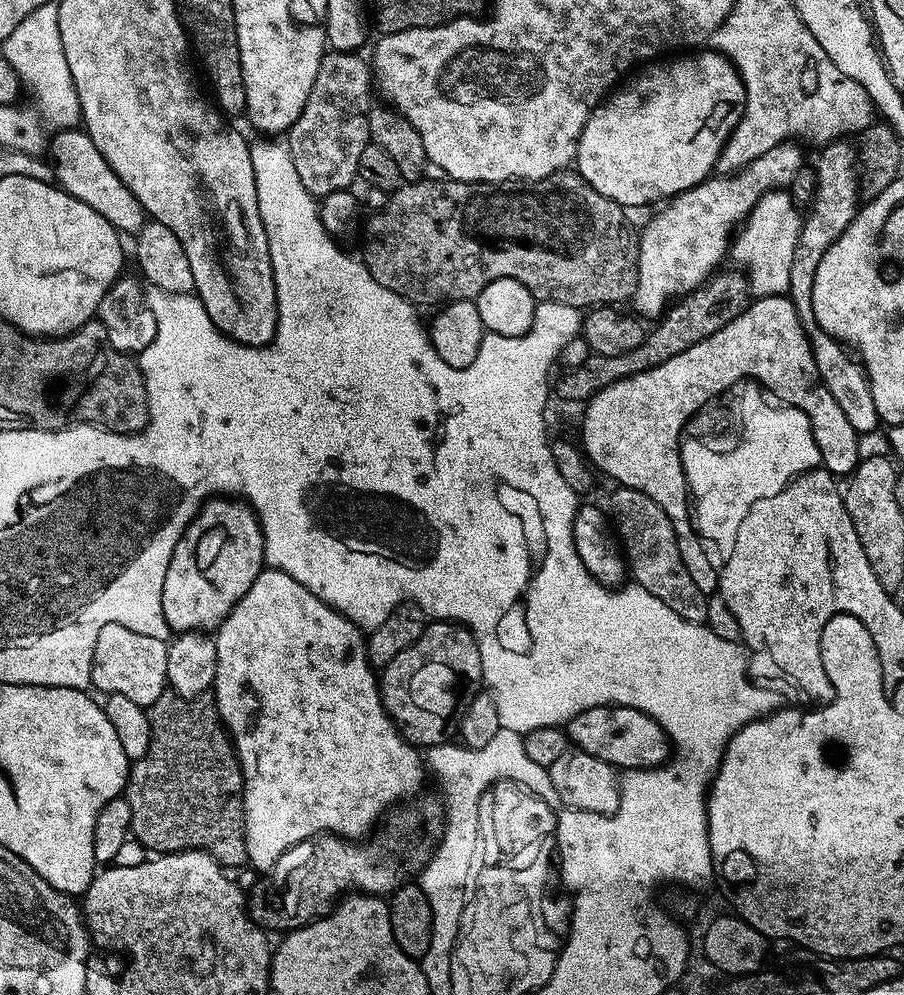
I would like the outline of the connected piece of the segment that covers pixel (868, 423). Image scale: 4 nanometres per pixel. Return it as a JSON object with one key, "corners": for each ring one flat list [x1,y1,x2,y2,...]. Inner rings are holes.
{"corners":[[841,138,819,149,820,157,814,163,816,174,816,193,811,208,803,217,798,246,794,246,794,262,790,266,790,286,787,297,794,310,798,310,798,318,808,335,810,350,814,354,814,366,818,366,820,381,830,390,834,402,846,414,850,426,854,426,857,434,874,432,881,427,878,409,874,406,874,394,870,394,868,374,863,364,845,345,835,340,814,318,814,274,818,274,818,262,822,262,822,254,834,246,836,239,850,226,855,218,862,197,860,192,860,174,858,171,858,148,854,143]]}

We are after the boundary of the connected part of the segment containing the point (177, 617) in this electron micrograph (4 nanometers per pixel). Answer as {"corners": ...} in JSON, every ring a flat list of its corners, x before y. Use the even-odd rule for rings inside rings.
{"corners":[[239,498,207,501,178,538,170,566,166,566,166,582,162,582,164,621,176,634,215,629,265,567,264,535,251,507]]}

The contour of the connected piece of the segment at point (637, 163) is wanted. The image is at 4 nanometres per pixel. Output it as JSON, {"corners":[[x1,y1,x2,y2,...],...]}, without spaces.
{"corners":[[704,50,693,51,690,55,676,54,671,58,664,58,659,62,652,62,641,67,639,69,639,72,641,71,640,76,633,75,628,78,633,78,633,80,625,79,615,91,605,96,592,109,592,115,589,116,576,147,574,168,582,178,586,178,586,182,590,182,590,186,594,186,594,190,598,190,598,194,606,194,606,198,623,204,625,209,633,210,632,208,640,208,643,204,657,203,656,205,659,205,661,202,667,202,673,196,678,195,679,192,690,190,695,184,700,184,713,175,716,159,719,158,720,151,724,149,724,141,730,138,730,134,736,129,744,113,744,83,740,77,740,71,732,65,731,60,727,60,726,57,715,50,700,51]]}

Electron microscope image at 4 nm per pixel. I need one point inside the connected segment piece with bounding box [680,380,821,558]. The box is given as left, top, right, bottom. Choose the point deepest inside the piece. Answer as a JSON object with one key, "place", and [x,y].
{"place":[745,446]}

